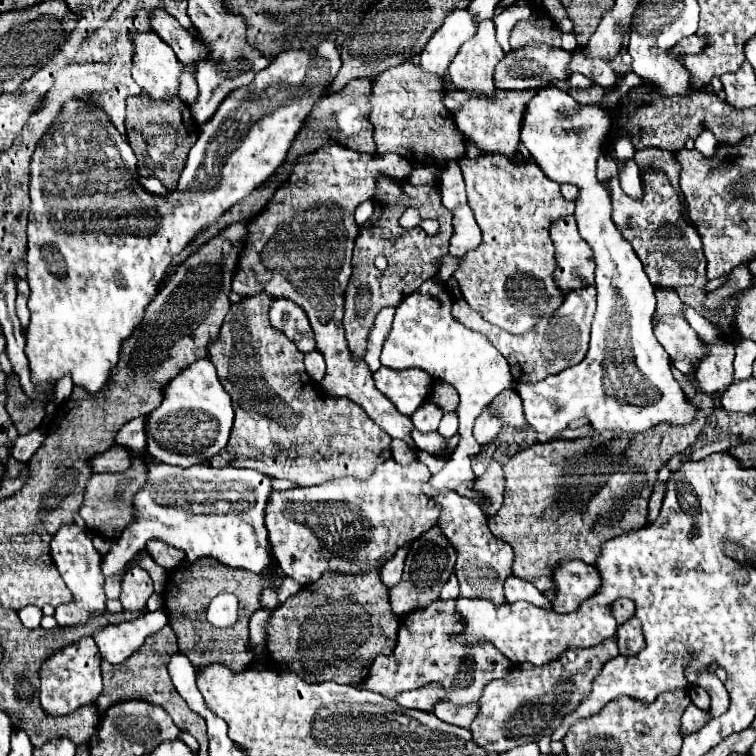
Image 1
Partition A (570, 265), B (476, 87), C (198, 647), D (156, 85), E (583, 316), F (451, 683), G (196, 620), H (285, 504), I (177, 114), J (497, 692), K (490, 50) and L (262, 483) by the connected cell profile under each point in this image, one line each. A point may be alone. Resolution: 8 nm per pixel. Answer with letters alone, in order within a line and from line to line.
A
B K
C G
D
E
F
H
I
J
L

